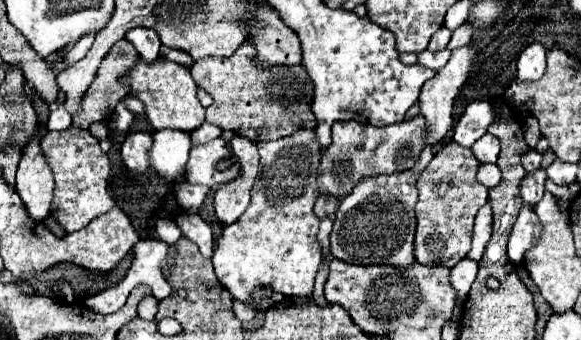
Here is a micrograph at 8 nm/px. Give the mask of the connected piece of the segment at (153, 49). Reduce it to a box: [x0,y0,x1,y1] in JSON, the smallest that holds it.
[125,28,161,62]

